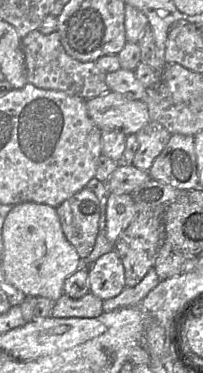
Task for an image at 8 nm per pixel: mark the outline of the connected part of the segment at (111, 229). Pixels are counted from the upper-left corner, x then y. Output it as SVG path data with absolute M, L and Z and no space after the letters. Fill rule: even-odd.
M110 194L106 208L105 236L115 244L137 215L131 194Z

